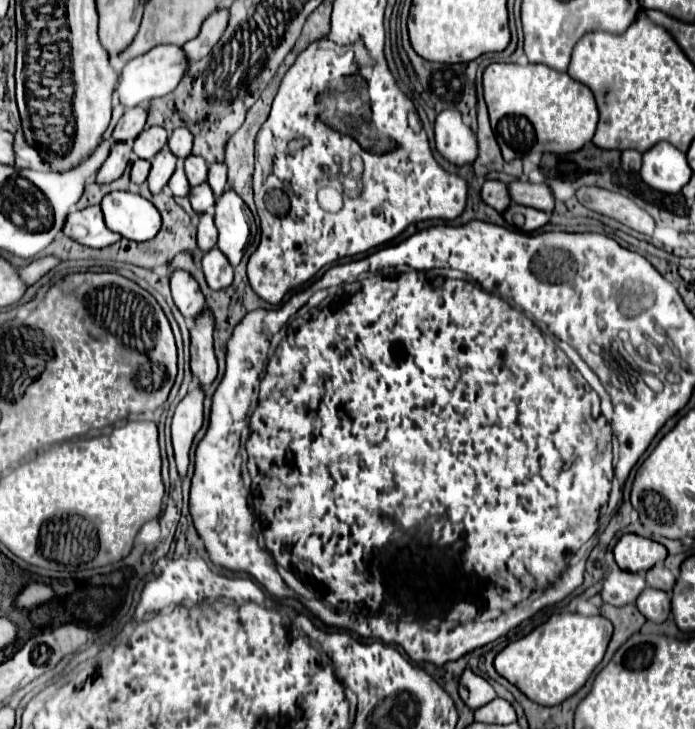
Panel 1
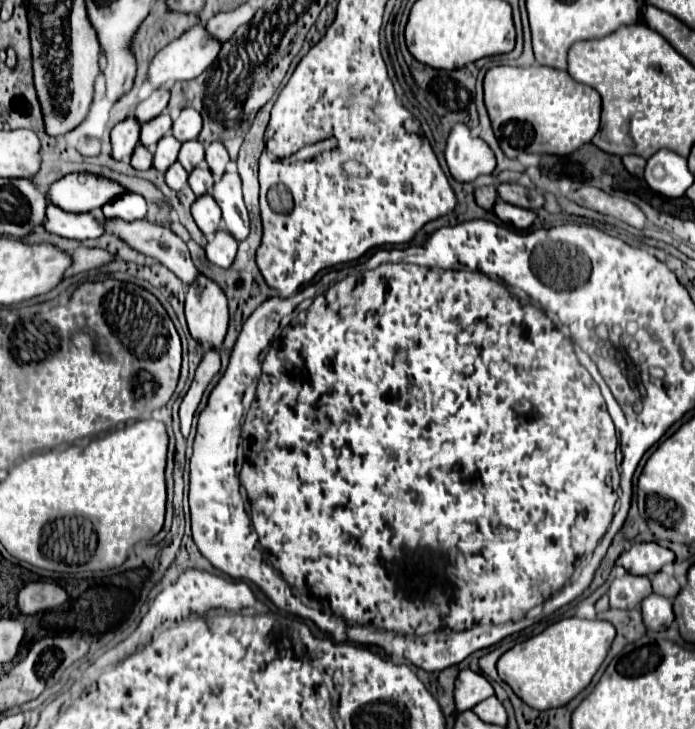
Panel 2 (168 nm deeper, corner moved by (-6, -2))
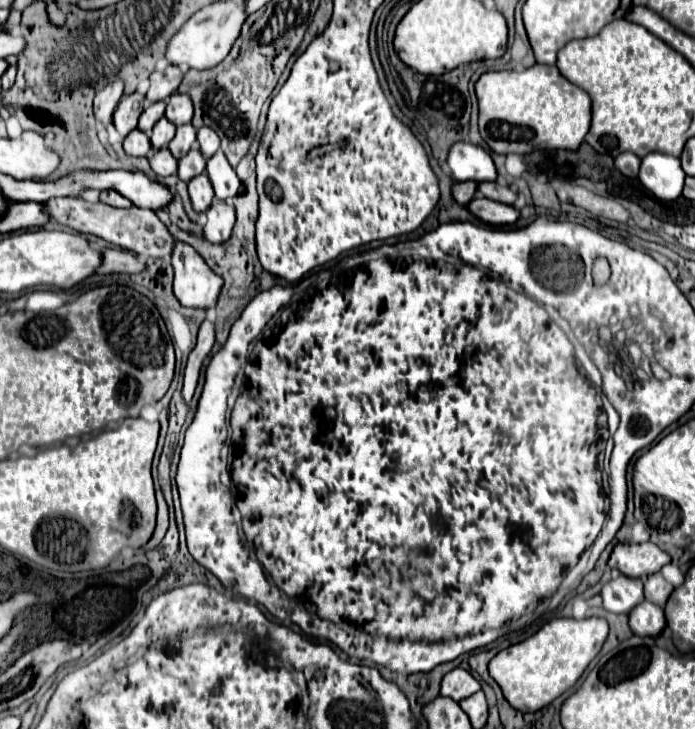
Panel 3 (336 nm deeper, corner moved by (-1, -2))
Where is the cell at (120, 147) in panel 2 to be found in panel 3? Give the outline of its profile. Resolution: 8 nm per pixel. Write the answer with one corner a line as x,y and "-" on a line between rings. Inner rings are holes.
133,92
125,96
115,110
115,128
121,136
127,136
133,128
137,128
137,120
145,108
145,94

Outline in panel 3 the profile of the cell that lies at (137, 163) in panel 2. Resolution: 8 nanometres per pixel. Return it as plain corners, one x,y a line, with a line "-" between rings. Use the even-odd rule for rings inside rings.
135,128
133,132
129,132
129,136
125,136
123,148
129,156
147,156
147,152
151,150
149,136
145,132
141,132
139,128

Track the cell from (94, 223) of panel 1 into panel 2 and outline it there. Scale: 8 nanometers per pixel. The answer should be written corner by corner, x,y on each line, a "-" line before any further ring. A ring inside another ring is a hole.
50,204
46,208
44,228
52,234
72,238
72,240
90,240
106,234
98,212
88,212
88,214
62,212
62,208
56,208
56,204

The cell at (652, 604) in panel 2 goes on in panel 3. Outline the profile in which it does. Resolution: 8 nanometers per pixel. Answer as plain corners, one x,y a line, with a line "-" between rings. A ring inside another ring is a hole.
641,602
629,614
629,628
631,628
633,634
637,634
641,638
659,636
661,630
665,628
663,608
655,606
655,604
649,604
649,602

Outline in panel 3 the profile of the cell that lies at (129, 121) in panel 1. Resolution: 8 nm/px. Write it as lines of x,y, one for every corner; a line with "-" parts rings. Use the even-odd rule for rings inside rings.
167,64
161,70
155,70
151,74
151,86
147,92
147,102
159,102
159,100
169,98
179,88
181,80
183,80
183,72
173,64

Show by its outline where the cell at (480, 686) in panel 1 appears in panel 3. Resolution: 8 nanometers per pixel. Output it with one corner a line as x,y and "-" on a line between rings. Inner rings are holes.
453,668
443,676
443,682
441,682
441,696
449,696
455,702
475,694
477,690
481,690
479,682
463,668

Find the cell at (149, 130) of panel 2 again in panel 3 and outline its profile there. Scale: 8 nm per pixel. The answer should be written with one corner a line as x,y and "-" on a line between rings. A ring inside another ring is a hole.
161,100
161,102
157,102
157,104
149,104
149,106
143,110
141,118
139,118
139,128
149,134
151,128
153,128
153,124
155,124
161,116
165,116
165,102

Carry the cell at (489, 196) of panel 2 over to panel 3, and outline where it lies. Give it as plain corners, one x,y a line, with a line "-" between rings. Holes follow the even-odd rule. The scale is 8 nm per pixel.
471,180
469,182
453,182
453,186
451,186
451,194
453,194
455,202
461,206
467,206
469,200
475,196
475,192
477,192
477,182
471,182

